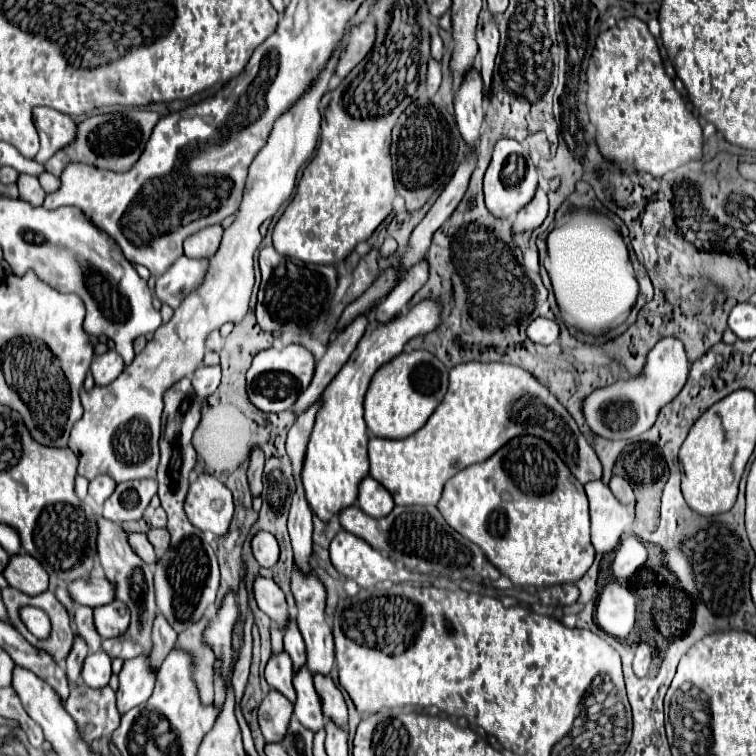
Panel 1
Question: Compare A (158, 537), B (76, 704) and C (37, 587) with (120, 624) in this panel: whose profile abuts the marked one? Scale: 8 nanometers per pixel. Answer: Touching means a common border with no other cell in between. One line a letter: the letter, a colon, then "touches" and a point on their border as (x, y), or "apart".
A: apart
B: apart
C: apart

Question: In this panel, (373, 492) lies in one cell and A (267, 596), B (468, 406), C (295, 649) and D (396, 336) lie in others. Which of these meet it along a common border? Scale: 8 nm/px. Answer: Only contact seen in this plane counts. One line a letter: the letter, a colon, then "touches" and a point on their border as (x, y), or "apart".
A: apart
B: touches (384, 488)
C: apart
D: touches (358, 487)

